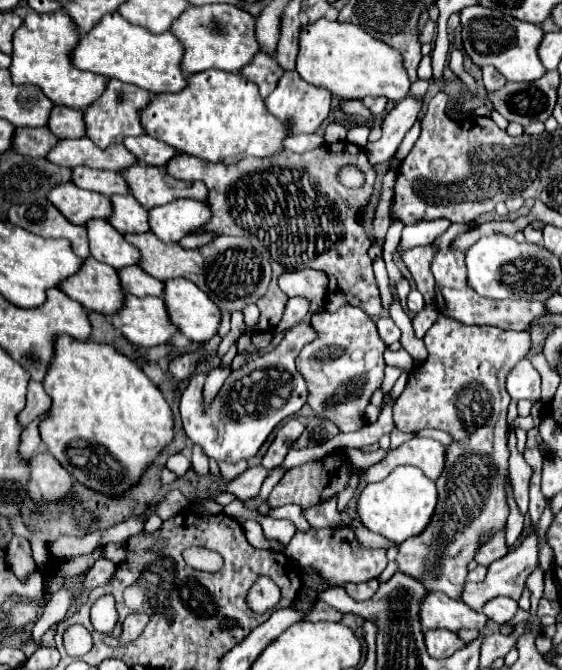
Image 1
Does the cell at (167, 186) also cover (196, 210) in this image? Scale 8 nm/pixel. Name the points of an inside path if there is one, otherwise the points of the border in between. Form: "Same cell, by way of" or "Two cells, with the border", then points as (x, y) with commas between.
Two cells, with the border (148, 210), (153, 209), (154, 207), (165, 205), (166, 203), (171, 203), (172, 201), (181, 198), (192, 198), (197, 199), (198, 201), (205, 202)

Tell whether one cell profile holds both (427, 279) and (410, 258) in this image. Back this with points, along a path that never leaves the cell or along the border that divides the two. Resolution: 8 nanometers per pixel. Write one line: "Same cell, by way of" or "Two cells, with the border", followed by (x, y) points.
Same cell, by way of (421, 267)

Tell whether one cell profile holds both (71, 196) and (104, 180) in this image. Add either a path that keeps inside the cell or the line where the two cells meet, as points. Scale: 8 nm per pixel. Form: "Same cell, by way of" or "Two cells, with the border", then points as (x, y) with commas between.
Two cells, with the border (71, 182), (74, 183), (76, 187), (80, 187), (80, 189), (95, 191), (96, 193), (101, 193), (102, 195), (105, 195), (106, 197), (110, 198)

